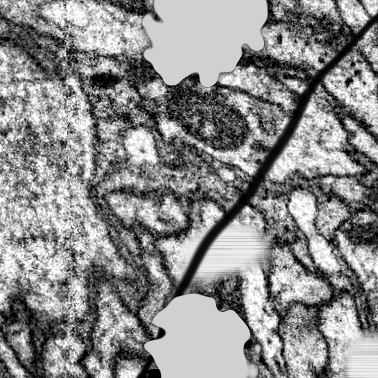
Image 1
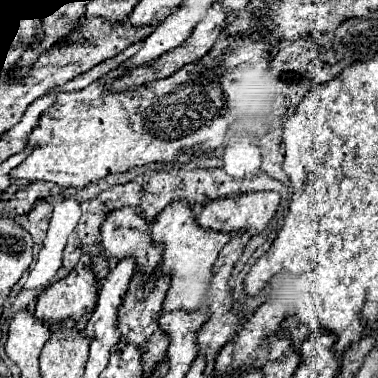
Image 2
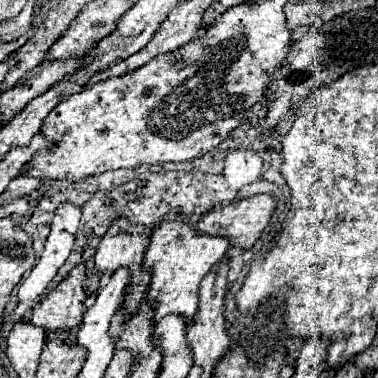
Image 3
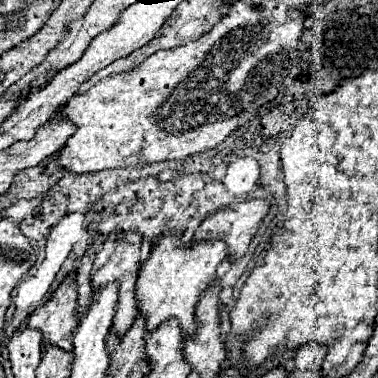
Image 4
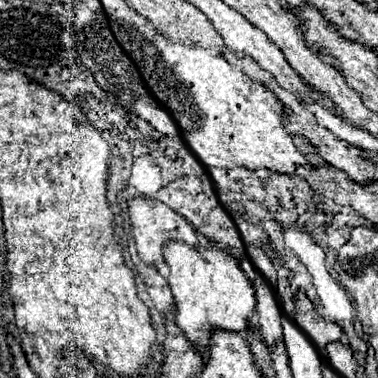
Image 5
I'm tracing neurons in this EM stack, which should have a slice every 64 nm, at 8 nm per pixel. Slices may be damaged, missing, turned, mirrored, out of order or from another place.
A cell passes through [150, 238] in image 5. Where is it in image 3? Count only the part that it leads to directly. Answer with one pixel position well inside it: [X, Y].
[242, 222]

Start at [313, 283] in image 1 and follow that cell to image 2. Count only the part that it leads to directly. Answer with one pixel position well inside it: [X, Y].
[74, 298]

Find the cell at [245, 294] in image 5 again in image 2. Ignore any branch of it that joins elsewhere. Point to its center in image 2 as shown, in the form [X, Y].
[189, 254]

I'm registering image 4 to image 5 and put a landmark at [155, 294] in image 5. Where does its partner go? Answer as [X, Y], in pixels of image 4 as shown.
[226, 296]

